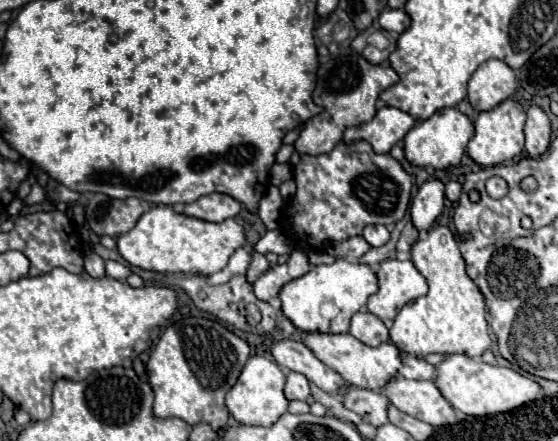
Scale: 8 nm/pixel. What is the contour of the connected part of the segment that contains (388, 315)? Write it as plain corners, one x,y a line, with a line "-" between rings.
384,259
376,273
378,291
368,297
368,311
380,317
384,323
394,321
396,313
410,301
428,293
426,279
416,271
414,263

